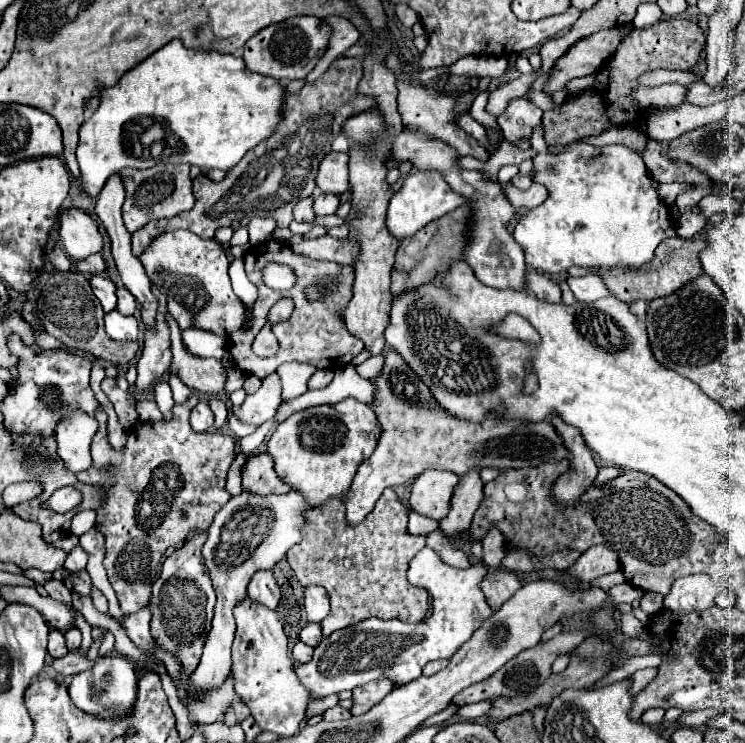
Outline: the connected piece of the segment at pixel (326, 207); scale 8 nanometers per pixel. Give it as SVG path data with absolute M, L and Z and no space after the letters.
M319 194L315 198L315 214L317 216L329 216L329 214L335 214L337 208L339 208L339 196L335 194Z

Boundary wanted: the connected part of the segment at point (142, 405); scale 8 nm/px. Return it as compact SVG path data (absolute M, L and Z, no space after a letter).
M141 400L139 402L139 418L145 420L145 422L159 422L163 418L161 410L157 408L155 402L151 400Z

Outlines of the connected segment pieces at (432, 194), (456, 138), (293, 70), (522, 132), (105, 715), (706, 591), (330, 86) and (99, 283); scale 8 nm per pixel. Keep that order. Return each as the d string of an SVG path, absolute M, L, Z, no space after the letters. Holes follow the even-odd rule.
M417 170L405 180L403 188L393 194L387 210L387 228L391 228L391 234L395 234L397 238L407 238L429 222L445 216L447 212L453 212L461 204L465 204L465 198L461 194L455 194L451 186L447 186L439 170Z
M482 78L479 80L478 87L469 94L461 94L457 98L449 98L449 96L443 96L439 92L433 92L431 88L427 90L425 86L411 86L411 84L405 84L401 80L397 80L397 88L399 88L399 114L403 118L403 126L409 128L409 130L415 130L427 138L433 138L433 140L439 140L439 142L445 142L449 146L453 146L457 150L459 156L467 156L471 154L473 158L481 160L481 162L487 162L489 160L489 152L485 148L481 148L473 136L469 136L465 130L461 130L457 126L457 118L463 114L463 112L469 112L473 100L480 92L487 90L488 84L491 78ZM449 110L451 110L451 118L449 118Z
M295 16L279 24L271 24L259 34L251 36L243 46L243 60L247 64L247 70L279 80L297 80L305 78L313 66L319 62L329 42L331 30L319 28L319 18L313 16Z
M517 98L517 100L511 100L505 114L497 118L497 124L503 130L503 138L509 144L517 146L519 142L531 140L533 130L541 126L541 116L543 116L543 110L539 110L533 102Z
M109 654L109 656L97 658L97 662L91 670L85 670L73 678L73 682L69 686L69 696L71 696L73 704L79 710L83 710L85 714L93 714L103 720L119 722L119 720L131 716L131 710L135 706L137 682L139 682L139 666L125 656Z
M691 574L685 578L677 578L665 596L663 608L671 612L691 612L691 610L707 610L713 606L715 596L719 594L719 586L707 574Z
M359 58L335 60L313 84L305 84L299 94L289 96L279 132L249 150L243 160L227 172L225 180L202 182L202 173L195 178L192 181L192 191L197 198L195 206L169 220L151 220L145 228L137 230L133 234L133 254L139 258L151 240L175 228L191 230L201 238L213 238L217 228L231 226L231 222L239 218L261 216L273 218L281 228L289 226L295 204L313 196L313 190L317 188L315 176L319 164L331 152L331 144L343 132L347 118L365 112L375 104L373 98L357 94L361 70L363 66Z
M93 276L91 278L91 288L93 288L95 296L99 298L99 302L101 302L101 306L103 306L105 312L115 310L115 306L117 306L115 284L109 278L105 278L105 276Z

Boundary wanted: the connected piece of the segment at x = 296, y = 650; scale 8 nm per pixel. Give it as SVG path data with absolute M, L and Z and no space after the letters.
M297 642L295 646L293 646L293 658L297 660L297 662L309 662L311 660L311 654L313 654L313 648L311 646L307 646L307 644L303 644L303 642Z

